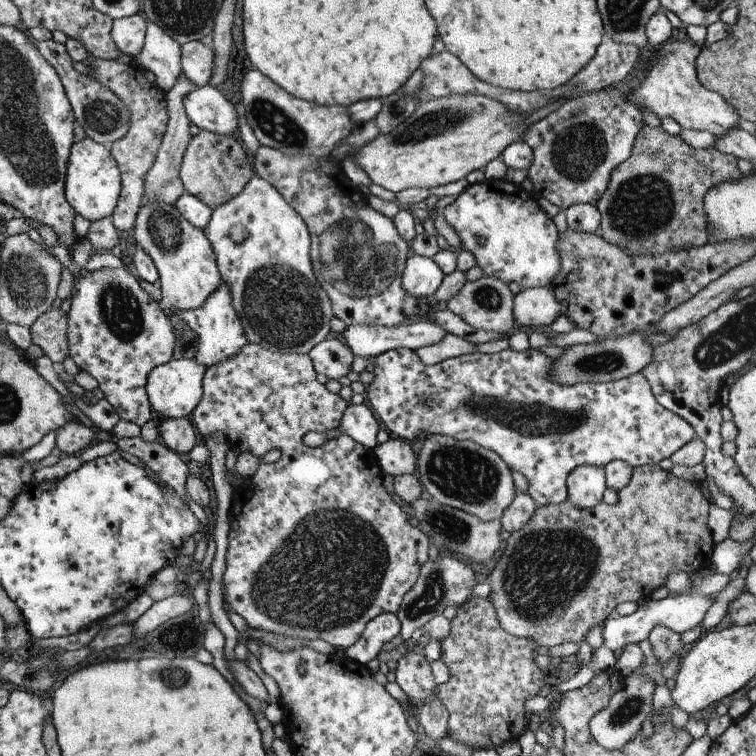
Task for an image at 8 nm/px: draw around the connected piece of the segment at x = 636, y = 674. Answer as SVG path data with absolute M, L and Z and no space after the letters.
M635 669L623 680L623 688L615 692L608 701L607 707L595 713L587 724L590 736L597 741L597 744L607 750L619 748L629 739L632 739L639 732L645 716L652 712L652 697L655 685L651 678L643 676L639 669Z

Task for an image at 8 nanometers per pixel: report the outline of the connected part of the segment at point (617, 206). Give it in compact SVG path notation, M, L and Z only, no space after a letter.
M641 126L631 146L629 158L615 166L609 174L607 188L596 201L599 212L597 234L609 244L625 249L630 255L651 253L657 255L664 250L682 250L702 247L708 242L707 220L701 208L701 198L709 188L721 186L721 182L735 182L741 178L736 158L713 148L697 150L689 147L681 138L663 132L660 126Z

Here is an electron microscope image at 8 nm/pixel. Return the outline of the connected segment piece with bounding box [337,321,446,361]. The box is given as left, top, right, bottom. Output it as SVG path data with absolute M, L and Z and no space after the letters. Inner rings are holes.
M421 321L393 327L363 324L346 326L337 336L354 357L363 357L368 361L387 350L407 348L415 351L419 347L435 344L445 334L434 323Z

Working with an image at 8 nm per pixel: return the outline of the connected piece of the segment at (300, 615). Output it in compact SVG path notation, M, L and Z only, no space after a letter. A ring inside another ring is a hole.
M252 175L237 196L229 198L227 202L219 204L212 210L207 230L202 232L213 248L220 280L223 280L229 286L233 310L241 320L247 343L237 350L237 354L233 354L233 358L227 358L219 364L213 364L205 370L201 382L202 396L190 414L191 422L195 424L197 432L203 438L210 436L213 432L221 432L221 434L225 434L229 446L235 454L247 452L247 454L259 458L257 460L259 464L257 464L253 476L241 481L240 485L236 487L237 490L233 492L233 500L231 500L231 508L229 508L225 568L221 578L223 600L225 600L227 608L239 615L250 628L259 628L259 630L265 630L265 632L271 632L271 634L296 637L300 640L320 639L336 649L345 651L351 644L357 642L369 620L382 613L396 614L405 592L417 582L419 568L428 559L427 537L414 525L409 510L399 508L387 494L383 487L382 474L377 468L375 454L371 448L366 449L345 434L339 434L337 438L329 438L317 448L309 448L302 442L302 438L307 432L324 433L337 428L343 410L348 406L348 403L341 396L331 394L325 389L324 385L317 382L315 379L316 373L312 368L311 360L307 356L307 352L315 344L331 335L329 320L334 316L331 314L331 302L318 286L311 270L311 260L309 260L310 239L307 226L305 226L303 220L283 200L281 194L273 186ZM269 450L279 450L281 456L279 456L277 462L265 464L262 458Z

